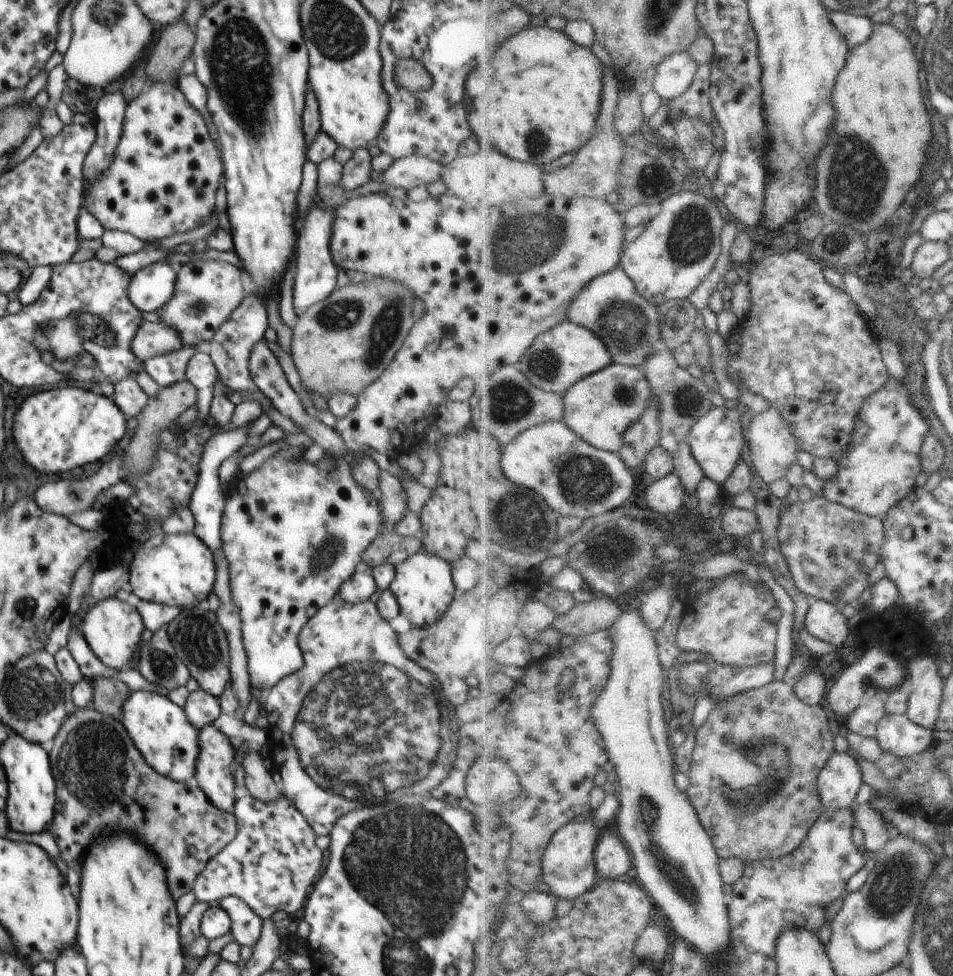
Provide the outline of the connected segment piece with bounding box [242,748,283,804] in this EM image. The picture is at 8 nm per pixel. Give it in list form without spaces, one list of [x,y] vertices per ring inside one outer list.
[[[250,748],[243,757],[244,780],[250,794],[264,804],[278,800],[283,794],[278,792],[274,784],[269,762],[255,748]]]

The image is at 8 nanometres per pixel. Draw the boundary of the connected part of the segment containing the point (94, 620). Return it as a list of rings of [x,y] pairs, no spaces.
[[[115,596],[106,598],[98,602],[94,608],[90,608],[80,626],[88,646],[108,668],[118,671],[128,670],[131,668],[129,663],[135,654],[143,651],[141,635],[146,628],[140,613],[134,605],[129,602],[120,602]]]

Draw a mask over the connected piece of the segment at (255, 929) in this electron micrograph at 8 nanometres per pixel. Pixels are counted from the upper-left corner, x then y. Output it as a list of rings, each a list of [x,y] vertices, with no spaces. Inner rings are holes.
[[[226,896],[218,901],[219,907],[226,911],[231,920],[231,932],[234,941],[241,946],[254,948],[260,942],[263,920],[254,914],[254,910],[237,896]]]

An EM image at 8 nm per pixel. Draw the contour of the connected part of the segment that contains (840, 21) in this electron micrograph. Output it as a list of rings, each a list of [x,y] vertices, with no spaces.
[[[832,11],[832,22],[842,30],[852,48],[870,42],[876,32],[876,22],[872,17]]]

